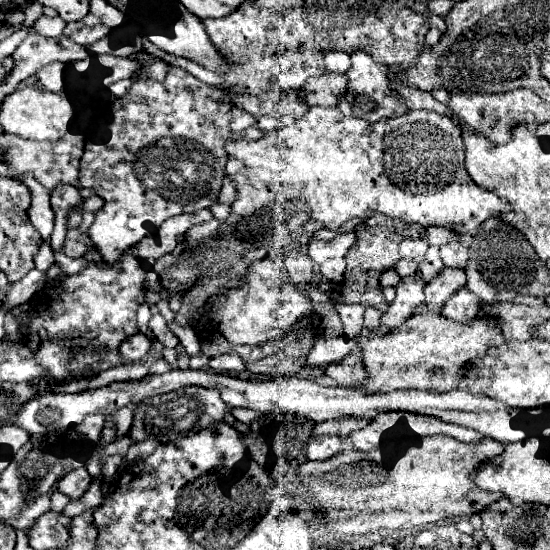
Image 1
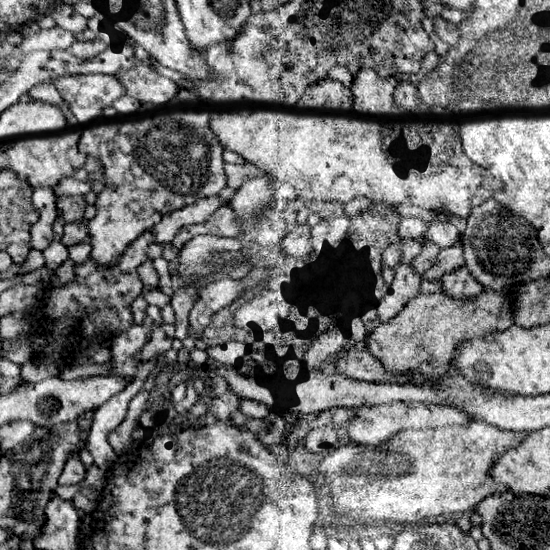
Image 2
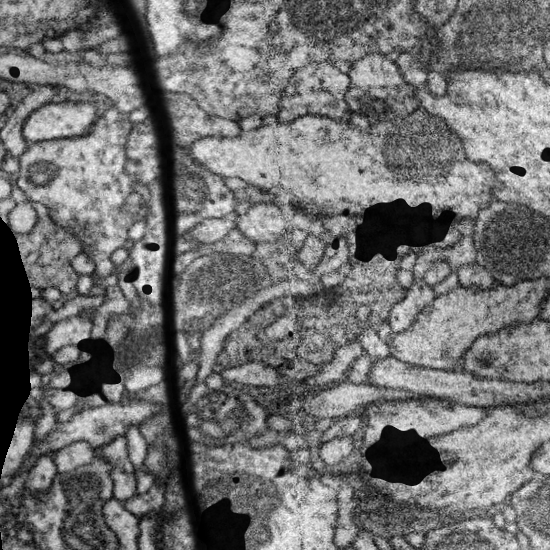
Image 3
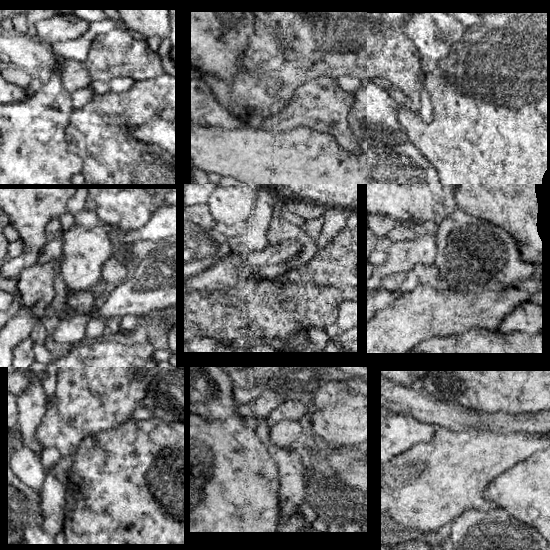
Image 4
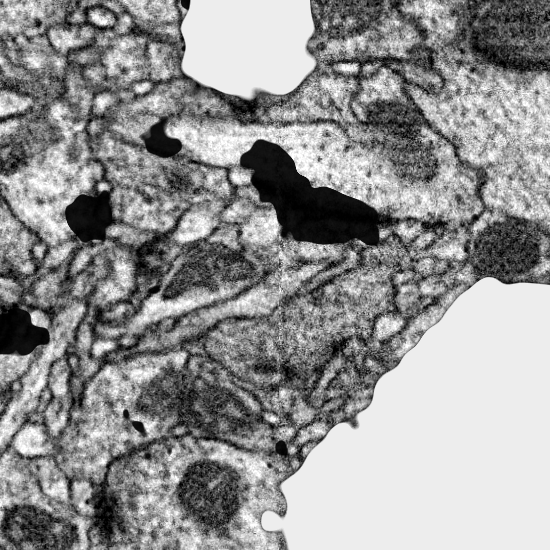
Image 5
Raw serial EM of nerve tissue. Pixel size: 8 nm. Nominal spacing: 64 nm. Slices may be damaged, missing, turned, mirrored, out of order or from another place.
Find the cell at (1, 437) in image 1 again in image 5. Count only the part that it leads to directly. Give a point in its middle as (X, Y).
(34, 440)

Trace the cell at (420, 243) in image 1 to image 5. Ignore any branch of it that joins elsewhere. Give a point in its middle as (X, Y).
(407, 230)

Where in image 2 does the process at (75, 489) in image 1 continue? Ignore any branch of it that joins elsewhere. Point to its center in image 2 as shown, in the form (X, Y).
(74, 473)

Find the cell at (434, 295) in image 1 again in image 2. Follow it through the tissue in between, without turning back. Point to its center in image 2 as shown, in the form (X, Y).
(450, 259)

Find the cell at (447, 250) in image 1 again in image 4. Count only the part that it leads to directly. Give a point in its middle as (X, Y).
(402, 232)

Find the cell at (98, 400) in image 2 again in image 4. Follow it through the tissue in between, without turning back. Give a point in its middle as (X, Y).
(15, 384)

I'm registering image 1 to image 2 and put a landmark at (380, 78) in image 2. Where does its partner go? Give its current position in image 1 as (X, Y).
(379, 63)

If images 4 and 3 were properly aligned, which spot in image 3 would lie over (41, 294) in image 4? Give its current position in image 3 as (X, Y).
(121, 320)

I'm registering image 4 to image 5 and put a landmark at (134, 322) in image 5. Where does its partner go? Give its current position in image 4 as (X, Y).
(100, 312)

